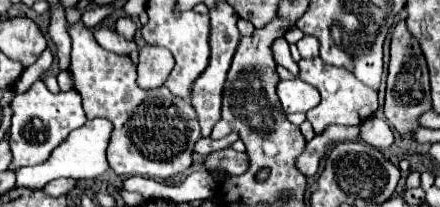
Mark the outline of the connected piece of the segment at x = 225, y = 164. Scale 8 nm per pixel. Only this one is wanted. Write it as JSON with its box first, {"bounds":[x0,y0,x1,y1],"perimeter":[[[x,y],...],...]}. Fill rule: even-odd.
{"bounds":[205,149,249,175],"perimeter":[[[223,149],[205,157],[205,167],[229,175],[243,175],[249,169],[249,157],[247,153],[237,153],[235,149]]]}

